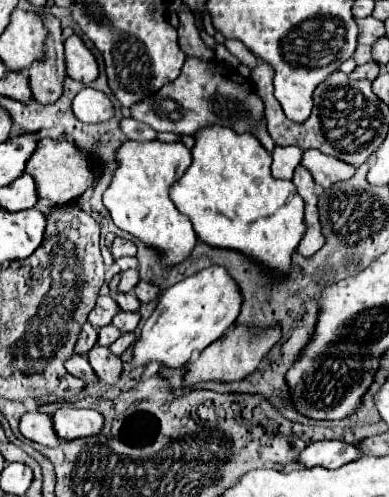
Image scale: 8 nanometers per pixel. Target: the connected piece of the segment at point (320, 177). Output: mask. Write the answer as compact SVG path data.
M305 151L301 165L313 175L315 183L323 191L329 191L331 185L335 185L339 181L347 181L355 175L355 167L351 167L343 161L335 161L319 151Z

